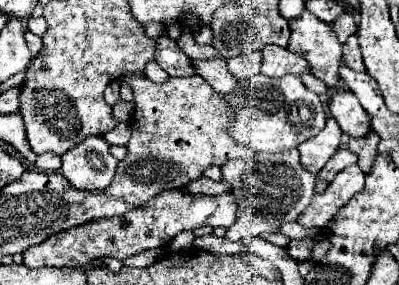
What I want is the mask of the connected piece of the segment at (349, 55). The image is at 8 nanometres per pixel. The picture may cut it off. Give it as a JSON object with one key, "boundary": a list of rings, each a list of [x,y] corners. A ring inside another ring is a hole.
{"boundary":[[[350,35],[348,41],[344,43],[344,63],[354,71],[364,71],[364,63],[362,63],[362,55],[360,55],[356,35]]]}

